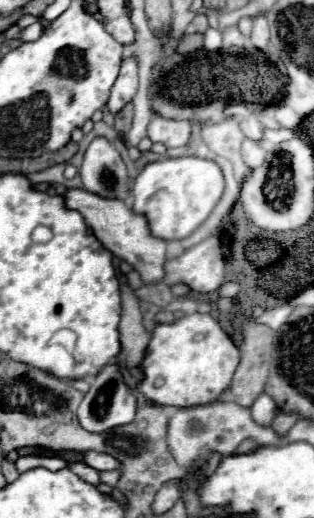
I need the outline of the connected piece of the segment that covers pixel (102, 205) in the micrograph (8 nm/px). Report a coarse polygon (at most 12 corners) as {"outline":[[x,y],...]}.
{"outline":[[68,190],[94,236],[134,266],[142,282],[164,280],[166,240],[128,202]]}

